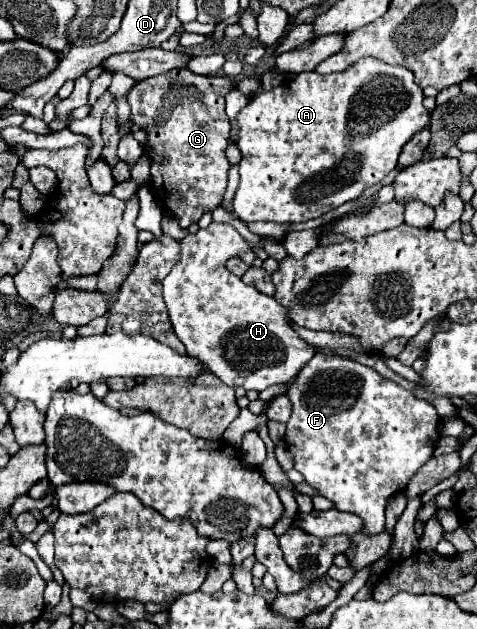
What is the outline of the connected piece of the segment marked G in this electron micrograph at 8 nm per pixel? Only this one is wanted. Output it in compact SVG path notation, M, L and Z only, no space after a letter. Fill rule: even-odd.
M181 70L181 72L167 72L165 76L153 76L149 80L141 80L137 82L137 86L133 86L133 90L129 92L129 104L131 104L131 116L133 116L133 122L137 126L141 126L143 130L147 130L149 138L147 138L147 144L145 144L145 152L149 154L151 158L151 190L155 192L155 196L159 200L163 200L161 204L171 210L177 218L179 218L179 224L181 228L187 228L191 222L197 222L201 218L203 212L207 210L213 210L221 204L223 200L223 194L225 194L225 188L227 188L227 170L229 170L229 160L225 156L225 148L229 144L229 118L225 114L225 94L233 88L233 82L229 78L223 78L223 76L199 76L199 74L193 74L191 70Z

